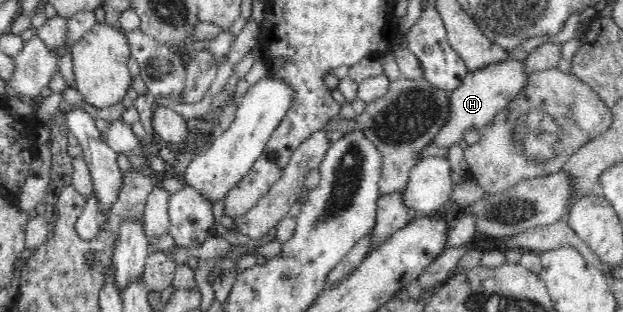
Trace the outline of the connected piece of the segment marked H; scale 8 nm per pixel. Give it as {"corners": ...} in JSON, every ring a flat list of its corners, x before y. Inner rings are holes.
{"corners":[[510,57,505,63,489,66,488,69,480,69,476,73,468,73,462,80,462,85,450,92,448,96,448,111,444,126,436,132,430,145,438,145,450,148,460,144,466,131,487,127,497,114,507,106,520,88,527,82,527,71,522,57]]}

